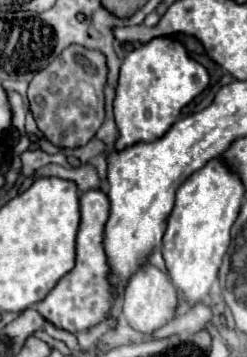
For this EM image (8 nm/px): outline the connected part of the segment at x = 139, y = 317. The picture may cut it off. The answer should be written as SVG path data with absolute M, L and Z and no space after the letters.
M150 263L140 265L140 269L128 279L128 283L124 287L122 313L124 313L126 321L130 323L130 327L140 333L150 333L150 331L162 327L164 323L168 323L176 313L176 305L178 305L176 303L176 289L170 283L168 275Z

